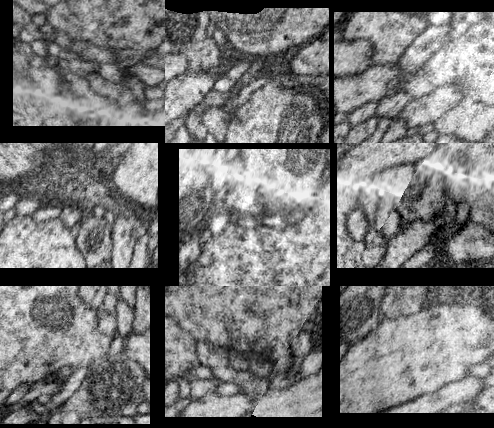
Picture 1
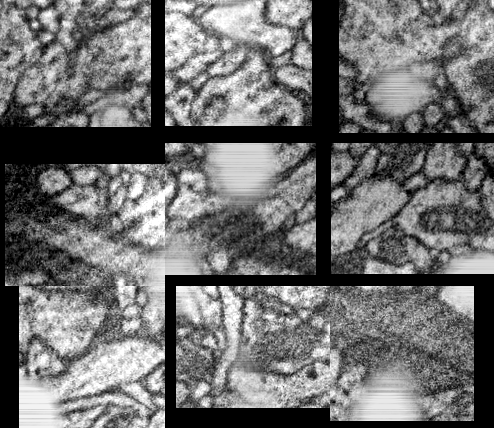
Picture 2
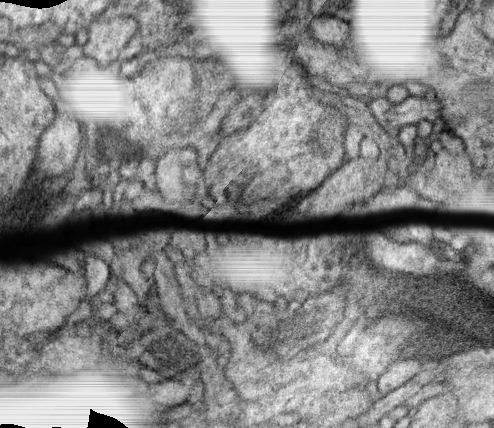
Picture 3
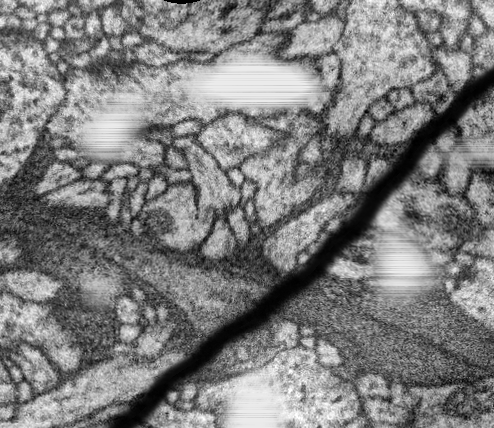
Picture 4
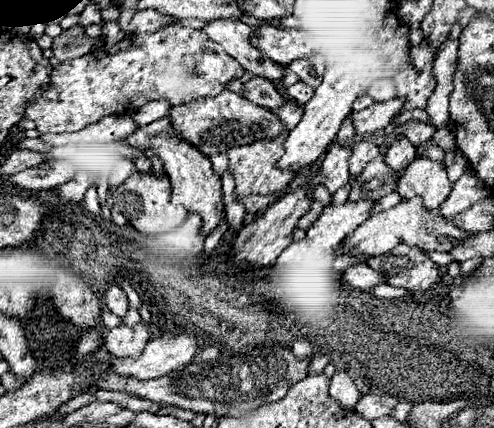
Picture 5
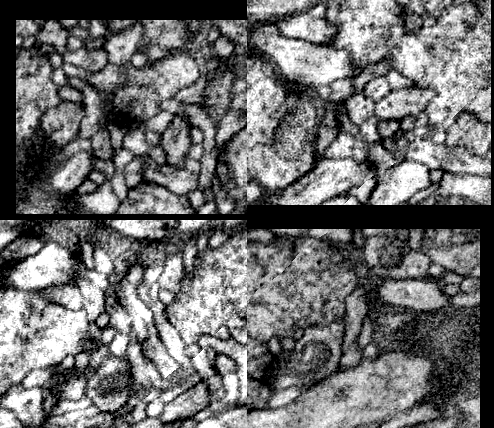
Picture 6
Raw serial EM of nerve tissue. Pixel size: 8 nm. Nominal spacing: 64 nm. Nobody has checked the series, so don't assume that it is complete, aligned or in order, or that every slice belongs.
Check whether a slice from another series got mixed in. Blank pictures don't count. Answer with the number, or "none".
none

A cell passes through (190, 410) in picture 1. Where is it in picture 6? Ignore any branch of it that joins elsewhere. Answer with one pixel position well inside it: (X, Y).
(187, 405)

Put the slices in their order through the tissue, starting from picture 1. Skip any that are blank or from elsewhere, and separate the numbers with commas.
1, 6, 3, 2, 4, 5

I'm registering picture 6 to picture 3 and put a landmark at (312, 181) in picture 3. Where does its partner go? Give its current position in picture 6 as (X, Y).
(280, 181)

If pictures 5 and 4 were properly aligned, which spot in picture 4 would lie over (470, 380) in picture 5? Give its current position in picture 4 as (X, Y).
(457, 370)

